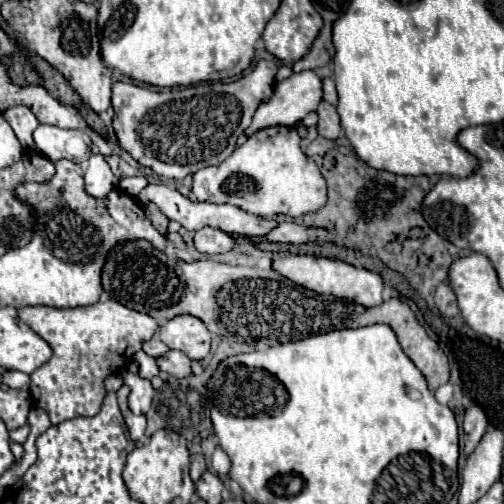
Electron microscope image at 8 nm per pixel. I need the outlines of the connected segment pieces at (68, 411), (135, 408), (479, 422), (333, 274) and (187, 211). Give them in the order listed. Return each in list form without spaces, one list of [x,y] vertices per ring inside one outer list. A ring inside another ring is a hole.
[[[111,299],[75,309],[57,309],[45,305],[21,307],[17,315],[53,349],[51,359],[31,373],[29,387],[35,407],[47,411],[53,425],[71,417],[93,417],[99,413],[107,393],[103,379],[121,371],[141,349],[143,341],[151,339],[159,329],[153,317],[127,309]]]
[[[127,372],[122,376],[123,382],[130,388],[129,393],[129,409],[135,415],[145,415],[151,407],[151,399],[153,399],[153,387],[149,379],[141,379],[138,374]]]
[[[471,405],[465,413],[465,421],[463,421],[463,431],[465,431],[465,453],[469,455],[481,441],[481,437],[485,435],[487,429],[487,417],[483,413],[483,409],[479,409],[477,405]]]
[[[293,255],[293,257],[275,257],[273,269],[291,279],[293,283],[315,291],[317,295],[333,295],[339,299],[347,299],[353,303],[359,303],[363,307],[375,307],[381,305],[381,293],[383,293],[383,279],[379,273],[367,271],[363,267],[353,267],[345,261],[335,261],[327,257],[309,257],[309,255]]]
[[[149,183],[143,191],[141,191],[141,201],[151,201],[155,203],[165,217],[169,217],[171,221],[177,221],[181,223],[185,229],[189,231],[199,231],[201,227],[209,225],[209,227],[217,227],[221,231],[227,231],[227,233],[235,233],[235,235],[263,235],[263,233],[269,233],[277,221],[271,221],[271,219],[263,219],[263,217],[257,217],[257,215],[251,215],[247,211],[243,211],[241,207],[237,205],[215,205],[215,203],[201,203],[201,201],[191,201],[187,197],[183,197],[175,187],[171,185],[165,185],[165,183]]]

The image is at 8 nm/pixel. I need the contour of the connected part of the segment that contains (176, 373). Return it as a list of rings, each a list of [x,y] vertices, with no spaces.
[[[167,351],[163,357],[155,357],[155,361],[161,371],[165,371],[177,379],[191,375],[191,359],[185,353]]]

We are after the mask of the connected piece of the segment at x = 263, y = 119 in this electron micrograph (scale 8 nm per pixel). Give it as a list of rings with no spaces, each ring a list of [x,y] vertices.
[[[301,71],[301,73],[293,73],[291,77],[287,77],[281,83],[275,83],[275,91],[271,95],[271,99],[267,99],[265,103],[259,105],[253,123],[249,125],[249,129],[245,131],[245,135],[251,135],[259,129],[265,127],[273,127],[273,125],[289,125],[293,127],[295,123],[299,123],[307,113],[313,113],[319,105],[319,101],[323,99],[323,91],[321,91],[321,79],[313,73],[313,71]]]

